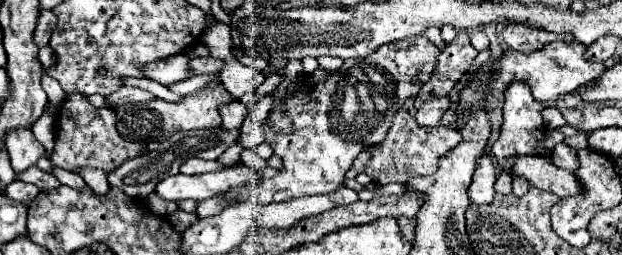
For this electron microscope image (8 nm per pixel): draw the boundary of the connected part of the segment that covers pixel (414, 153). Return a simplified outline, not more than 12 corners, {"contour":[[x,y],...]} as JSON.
{"contour":[[406,109],[372,149],[366,175],[406,185],[436,173],[462,137],[444,125],[422,127]]}

